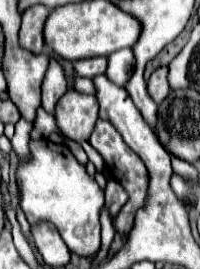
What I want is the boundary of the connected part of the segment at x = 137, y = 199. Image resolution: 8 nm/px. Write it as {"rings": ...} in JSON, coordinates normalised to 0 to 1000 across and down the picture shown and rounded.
{"rings":[[[485,446],[475,483],[465,483],[455,506],[445,506],[445,535],[515,580],[555,662],[575,662],[585,677],[605,677],[605,691],[615,691],[625,714],[645,721],[635,758],[605,773],[605,788],[595,788],[595,796],[575,803],[575,818],[565,818],[575,862],[585,862],[605,885],[635,885],[635,870],[655,862],[655,840],[665,840],[665,825],[675,825],[685,781],[735,758],[735,691],[745,691],[745,677],[735,677],[735,625],[715,617],[715,595],[705,595],[665,558],[645,558],[645,543],[615,528],[615,513],[595,513],[595,491],[575,483],[575,468],[555,468],[555,454]]]}

